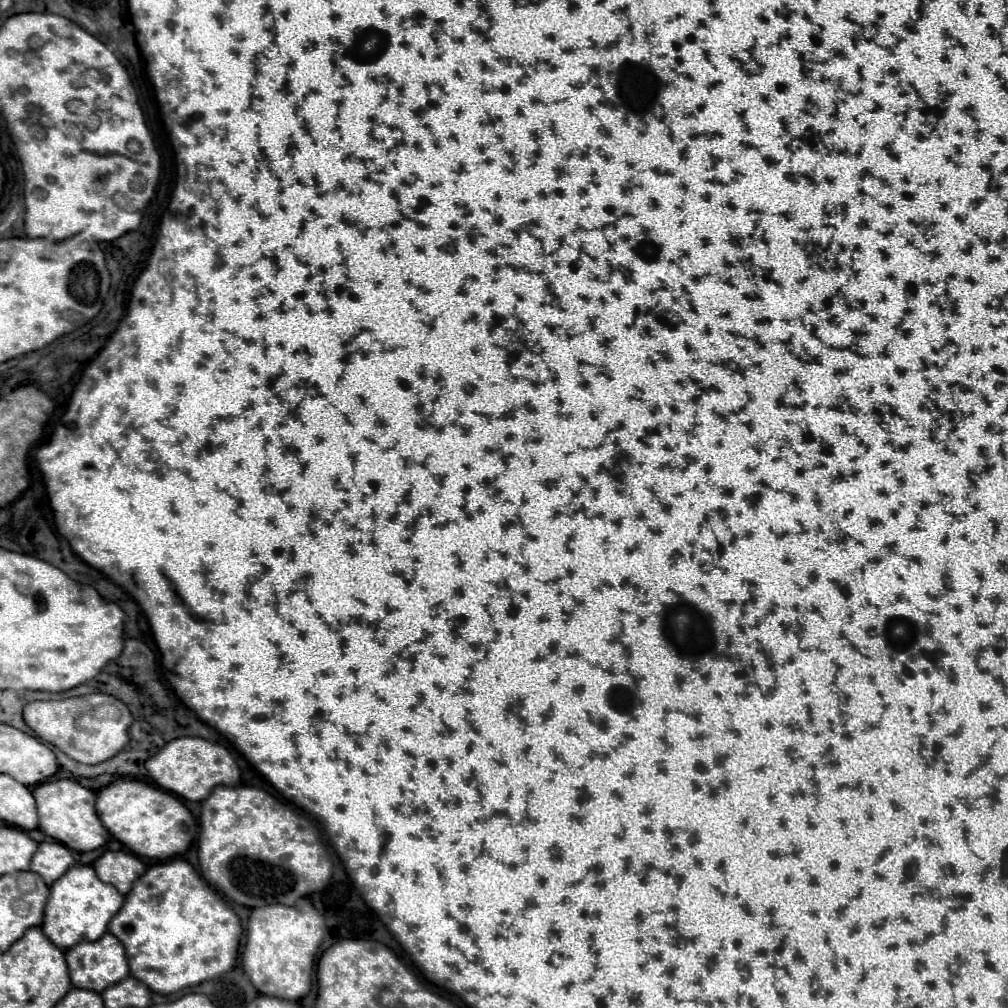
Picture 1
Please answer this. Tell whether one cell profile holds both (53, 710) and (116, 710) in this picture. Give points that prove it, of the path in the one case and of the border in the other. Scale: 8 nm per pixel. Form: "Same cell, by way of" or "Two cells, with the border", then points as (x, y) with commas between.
Same cell, by way of (85, 708)

